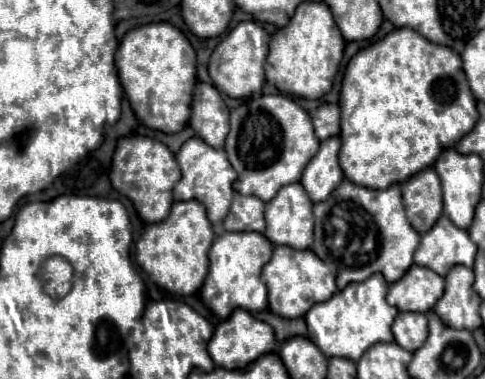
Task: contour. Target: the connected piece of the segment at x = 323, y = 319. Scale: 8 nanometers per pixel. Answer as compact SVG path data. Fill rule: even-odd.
M374 274L364 282L348 284L344 290L336 292L330 300L314 304L310 312L306 314L306 326L308 326L308 338L326 352L326 358L330 356L346 356L354 362L358 362L358 356L370 348L370 344L376 344L378 340L394 340L392 336L392 322L398 314L396 308L390 308L386 304L386 280L382 274Z

